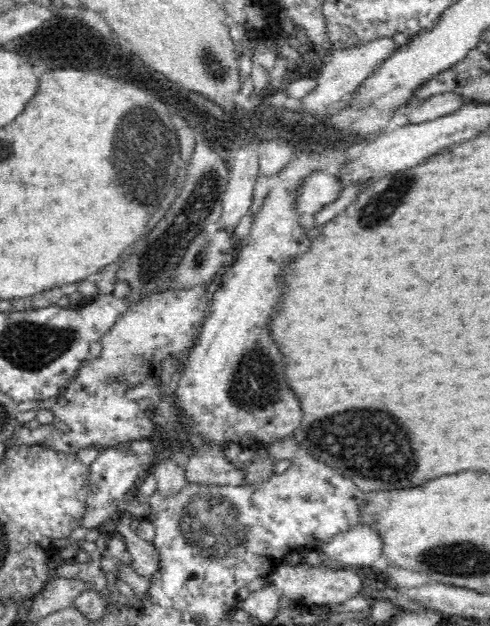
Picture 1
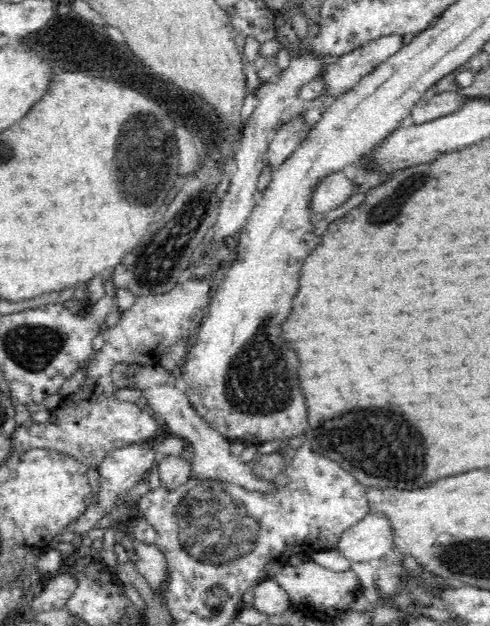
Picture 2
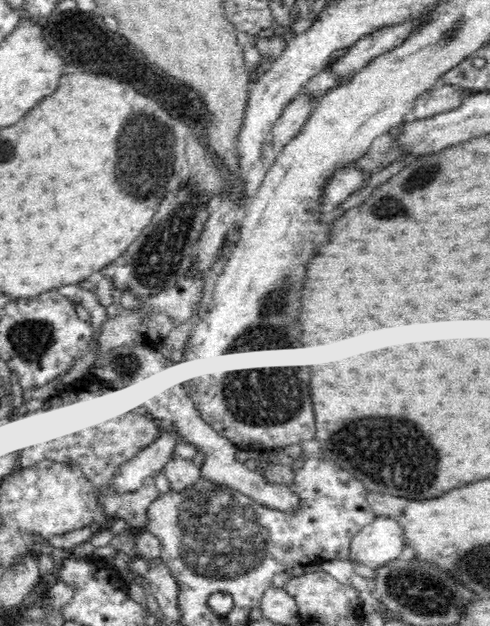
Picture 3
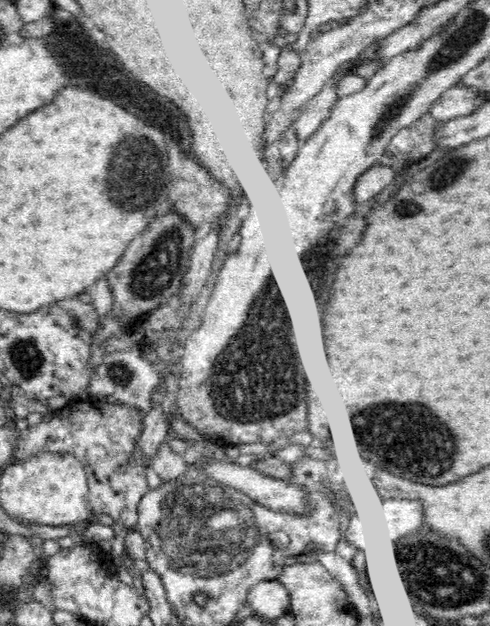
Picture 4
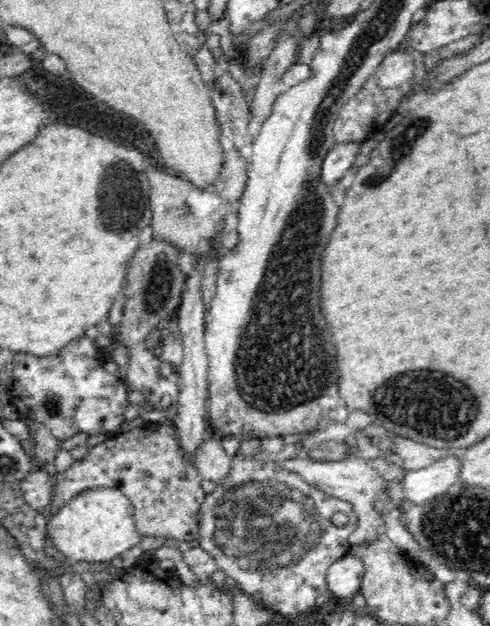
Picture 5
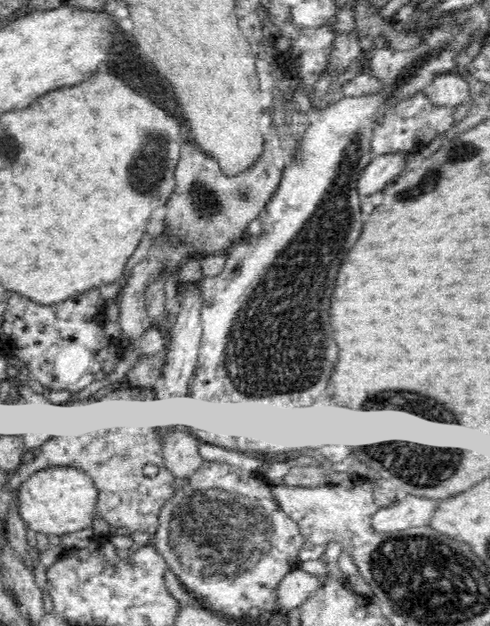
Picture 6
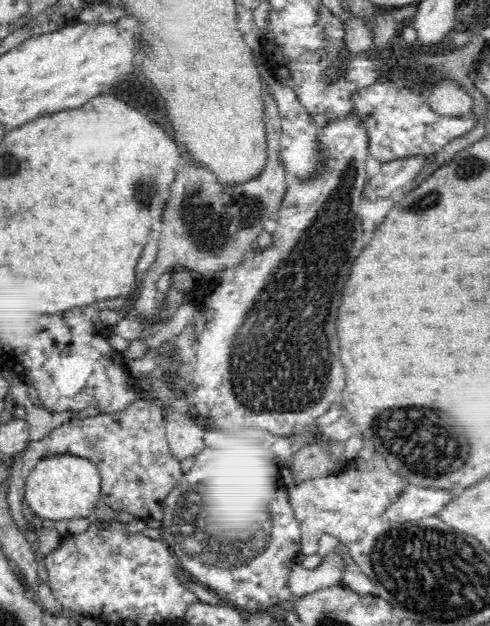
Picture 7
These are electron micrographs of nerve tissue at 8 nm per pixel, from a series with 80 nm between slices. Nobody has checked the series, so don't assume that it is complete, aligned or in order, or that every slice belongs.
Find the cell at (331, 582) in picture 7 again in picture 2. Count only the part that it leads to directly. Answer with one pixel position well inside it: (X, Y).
(270, 599)

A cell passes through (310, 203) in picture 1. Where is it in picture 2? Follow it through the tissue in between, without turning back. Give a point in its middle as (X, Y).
(333, 194)

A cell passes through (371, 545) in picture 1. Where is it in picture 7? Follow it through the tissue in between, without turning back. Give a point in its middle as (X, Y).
(416, 503)

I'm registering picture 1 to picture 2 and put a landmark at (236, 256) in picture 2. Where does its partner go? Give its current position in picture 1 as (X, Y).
(236, 256)

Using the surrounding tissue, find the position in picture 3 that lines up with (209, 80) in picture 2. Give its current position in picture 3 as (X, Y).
(206, 68)

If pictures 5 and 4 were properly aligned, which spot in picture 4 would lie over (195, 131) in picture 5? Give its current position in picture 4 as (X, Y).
(248, 120)

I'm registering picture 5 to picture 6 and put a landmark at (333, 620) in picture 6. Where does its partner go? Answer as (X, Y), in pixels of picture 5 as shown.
(396, 592)

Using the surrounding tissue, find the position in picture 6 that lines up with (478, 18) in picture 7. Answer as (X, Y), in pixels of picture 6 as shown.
(479, 4)

